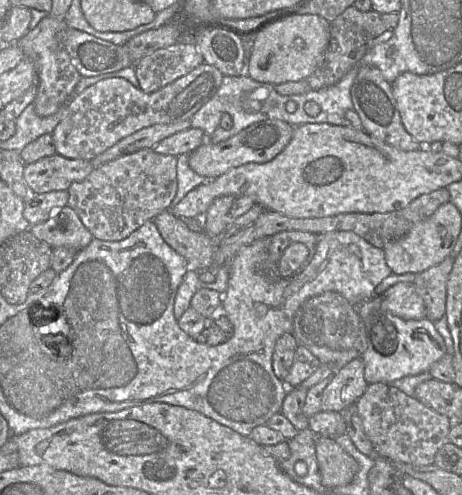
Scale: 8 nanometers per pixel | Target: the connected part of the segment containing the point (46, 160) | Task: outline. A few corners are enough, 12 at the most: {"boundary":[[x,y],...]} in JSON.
{"boundary":[[55,153],[26,164],[30,194],[67,191],[91,161]]}

